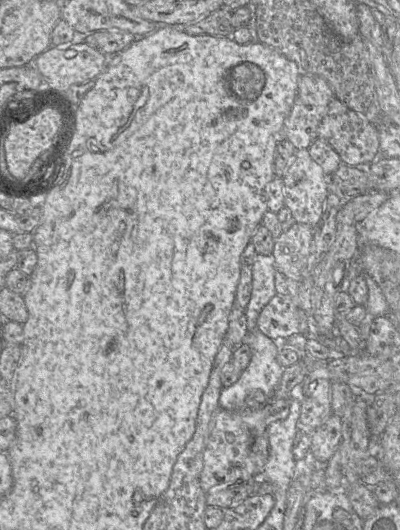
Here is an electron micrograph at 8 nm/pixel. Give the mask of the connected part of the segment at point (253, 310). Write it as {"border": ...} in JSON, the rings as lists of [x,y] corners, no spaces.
{"border":[[[257,254],[253,264],[252,291],[245,309],[247,329],[254,331],[261,310],[277,294],[275,288],[275,260],[273,254]]]}

